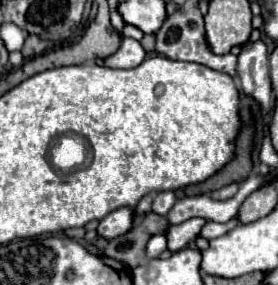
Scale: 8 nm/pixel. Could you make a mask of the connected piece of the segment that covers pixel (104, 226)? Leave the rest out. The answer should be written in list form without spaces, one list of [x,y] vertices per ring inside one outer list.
[[[119,208],[113,210],[111,214],[107,214],[101,224],[99,224],[99,236],[103,238],[115,238],[123,232],[129,232],[133,226],[133,218],[135,218],[135,210],[133,208]]]

